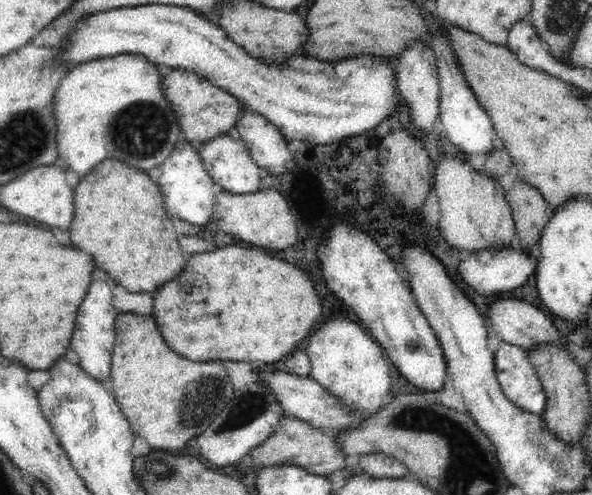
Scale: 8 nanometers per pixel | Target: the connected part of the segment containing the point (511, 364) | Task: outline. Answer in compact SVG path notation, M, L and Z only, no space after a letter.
M501 342L494 353L496 379L504 395L525 412L540 415L547 397L537 378L528 352L519 346Z

